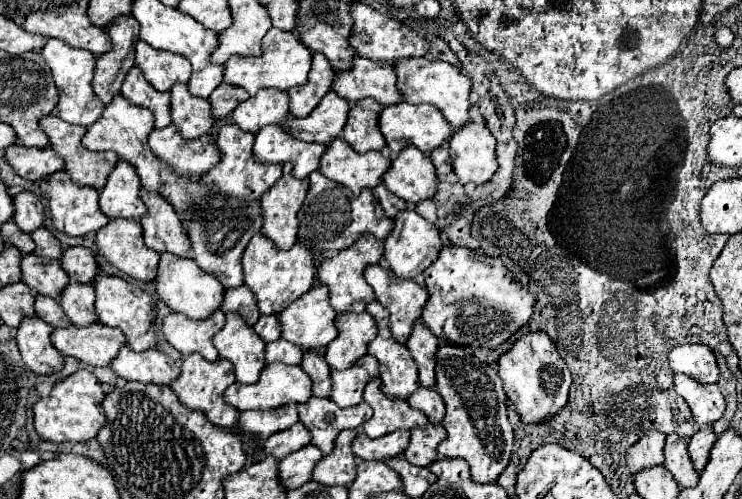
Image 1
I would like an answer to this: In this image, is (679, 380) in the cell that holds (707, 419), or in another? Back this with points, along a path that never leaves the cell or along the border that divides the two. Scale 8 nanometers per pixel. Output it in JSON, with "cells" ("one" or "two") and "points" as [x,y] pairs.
{"cells":"one","points":[[702,397]]}

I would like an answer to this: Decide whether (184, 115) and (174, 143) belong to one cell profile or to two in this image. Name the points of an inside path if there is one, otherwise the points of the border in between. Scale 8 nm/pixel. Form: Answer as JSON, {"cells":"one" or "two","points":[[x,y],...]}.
{"cells":"two","points":[[171,124],[177,128],[177,131],[181,134],[181,137],[183,137],[183,139],[193,140],[208,134]]}

